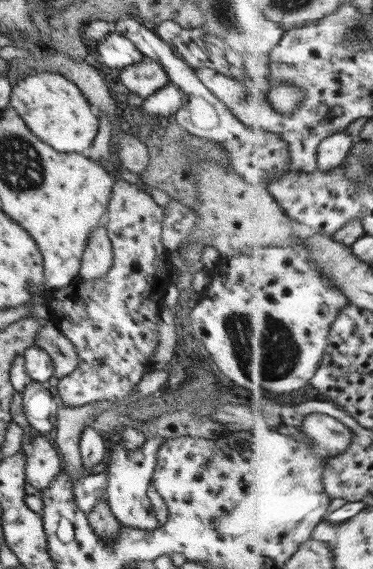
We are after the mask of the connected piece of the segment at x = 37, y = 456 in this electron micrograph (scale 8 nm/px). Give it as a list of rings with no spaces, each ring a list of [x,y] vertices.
[[[36,435],[25,451],[24,478],[25,483],[38,491],[48,487],[52,479],[61,471],[62,461],[54,447],[44,436]]]

